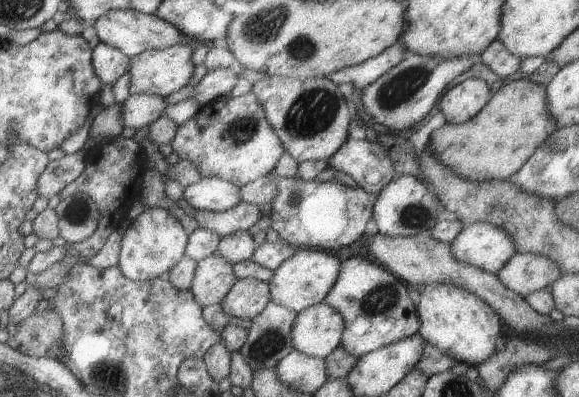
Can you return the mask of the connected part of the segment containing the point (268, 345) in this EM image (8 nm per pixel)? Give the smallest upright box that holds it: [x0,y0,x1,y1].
[240,300,298,371]

